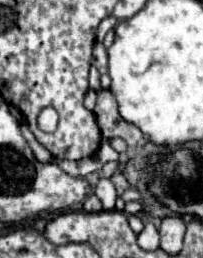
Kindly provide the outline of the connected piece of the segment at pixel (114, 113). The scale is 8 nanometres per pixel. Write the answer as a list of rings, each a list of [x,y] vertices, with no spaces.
[[[93,66],[89,70],[89,86],[91,90],[97,92],[97,104],[95,104],[95,118],[97,118],[97,124],[101,128],[101,136],[107,140],[107,138],[123,138],[127,142],[127,146],[137,146],[137,142],[143,138],[141,130],[137,130],[137,126],[125,122],[121,116],[119,116],[119,104],[115,100],[115,96],[111,94],[111,90],[105,90],[101,88],[99,84],[99,72],[97,68]]]

